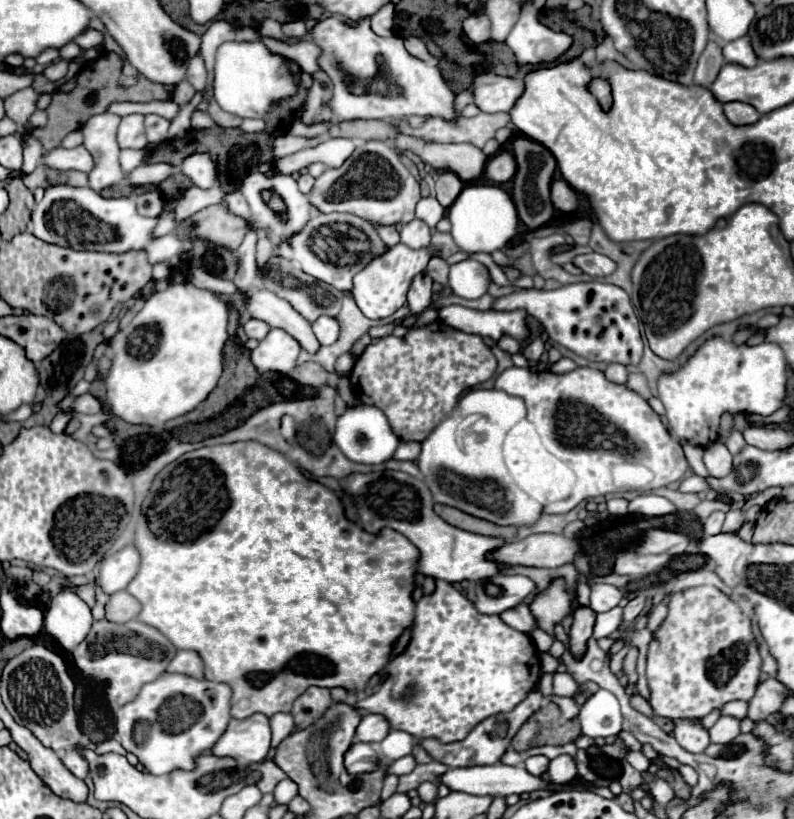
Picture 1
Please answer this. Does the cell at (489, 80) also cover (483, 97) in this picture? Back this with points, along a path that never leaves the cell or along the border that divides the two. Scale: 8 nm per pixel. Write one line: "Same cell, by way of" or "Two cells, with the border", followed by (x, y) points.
Same cell, by way of (480, 85)

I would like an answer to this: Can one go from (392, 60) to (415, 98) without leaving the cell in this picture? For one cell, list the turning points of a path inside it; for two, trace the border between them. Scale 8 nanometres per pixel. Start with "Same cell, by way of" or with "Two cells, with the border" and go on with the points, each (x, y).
Same cell, by way of (411, 78)

